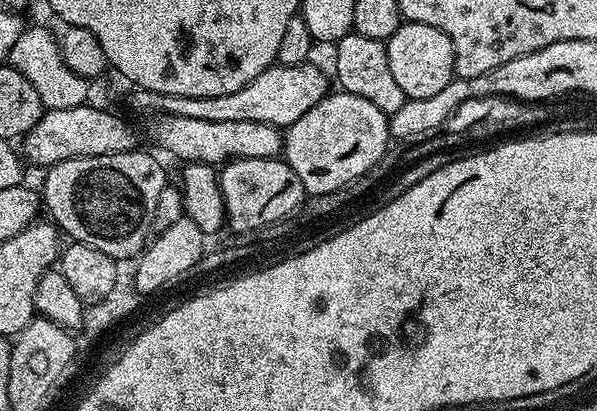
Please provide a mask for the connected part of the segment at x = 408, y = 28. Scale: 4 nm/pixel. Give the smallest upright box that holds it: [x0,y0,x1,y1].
[386,21,456,99]

